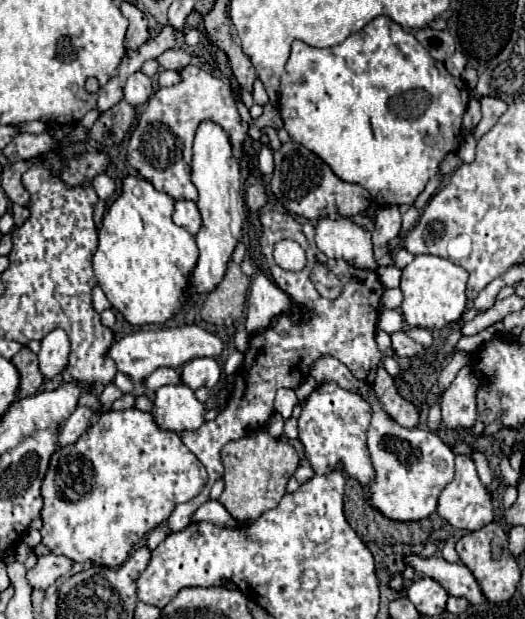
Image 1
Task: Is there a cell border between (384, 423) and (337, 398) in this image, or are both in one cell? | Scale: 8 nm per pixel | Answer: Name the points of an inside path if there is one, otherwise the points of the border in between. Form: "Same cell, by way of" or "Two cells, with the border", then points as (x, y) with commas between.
Two cells, with the border (318, 385), (326, 382), (335, 382), (340, 388), (358, 394), (360, 398), (370, 403), (373, 412), (367, 431), (366, 442), (371, 461)

